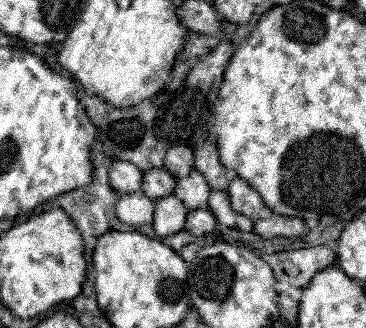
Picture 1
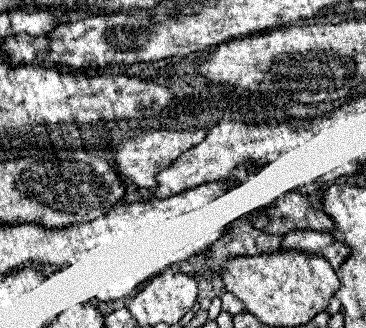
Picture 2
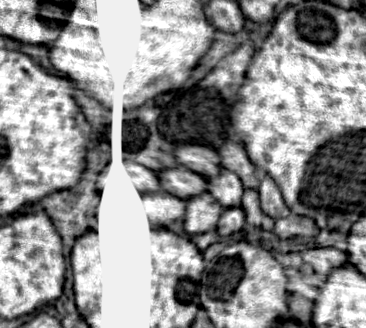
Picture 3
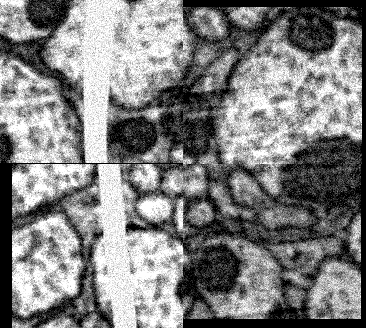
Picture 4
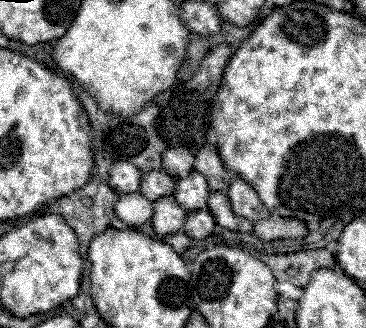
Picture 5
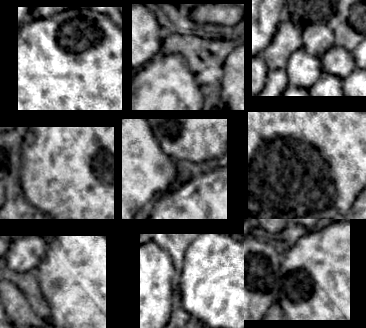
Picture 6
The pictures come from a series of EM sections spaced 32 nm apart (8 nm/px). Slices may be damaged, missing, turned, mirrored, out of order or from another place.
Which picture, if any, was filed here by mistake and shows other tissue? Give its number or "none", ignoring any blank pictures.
2

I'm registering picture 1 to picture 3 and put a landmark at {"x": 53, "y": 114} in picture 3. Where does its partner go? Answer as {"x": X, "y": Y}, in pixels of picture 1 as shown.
{"x": 58, "y": 114}

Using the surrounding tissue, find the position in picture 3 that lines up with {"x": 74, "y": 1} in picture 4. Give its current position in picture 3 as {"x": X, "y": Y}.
{"x": 77, "y": 3}

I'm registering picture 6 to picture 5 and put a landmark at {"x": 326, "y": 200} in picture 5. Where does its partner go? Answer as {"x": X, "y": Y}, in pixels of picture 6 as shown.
{"x": 286, "y": 202}

